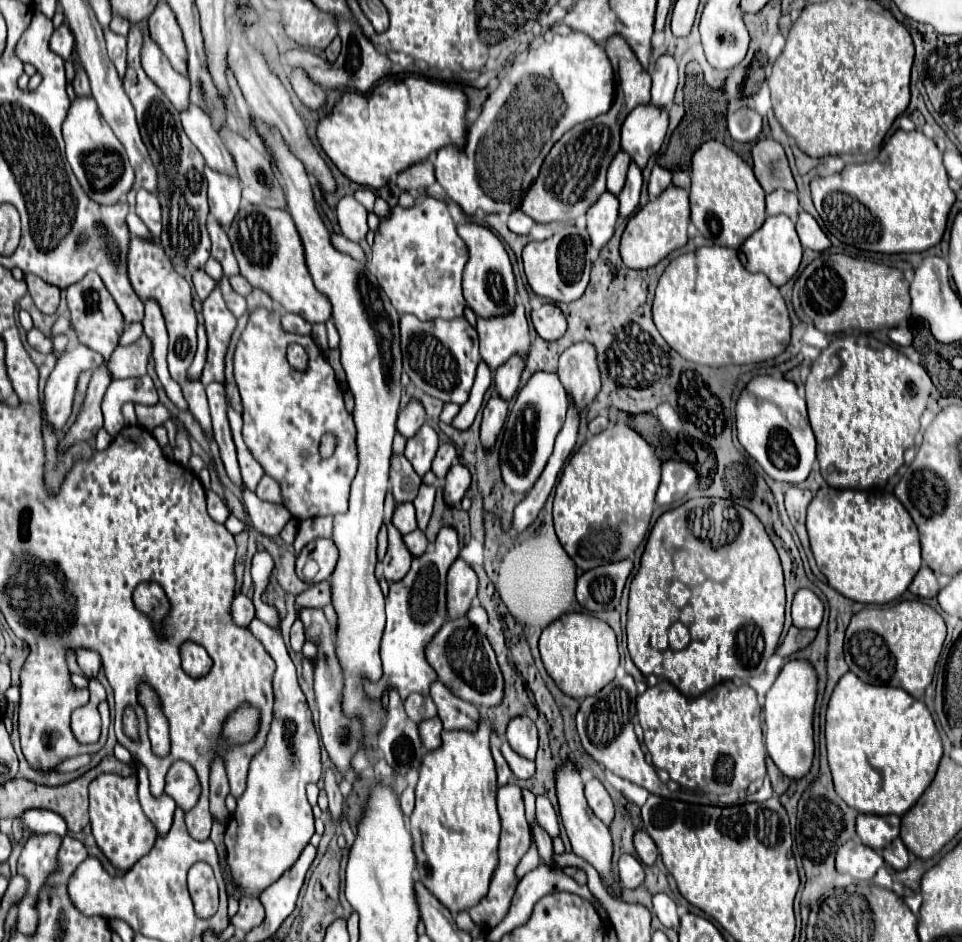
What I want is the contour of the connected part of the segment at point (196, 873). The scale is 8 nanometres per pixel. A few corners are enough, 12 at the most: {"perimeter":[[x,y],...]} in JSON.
{"perimeter":[[195,863],[187,885],[199,919],[213,917],[219,890],[211,866]]}

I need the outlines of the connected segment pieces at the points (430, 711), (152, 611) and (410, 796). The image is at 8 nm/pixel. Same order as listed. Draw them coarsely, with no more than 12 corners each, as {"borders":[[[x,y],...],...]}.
{"borders":[[[409,695],[405,711],[415,723],[437,717],[431,697]],[[157,583],[137,585],[137,609],[161,621],[169,609]],[[413,789],[401,793],[401,809],[405,815],[411,815],[415,793]]]}

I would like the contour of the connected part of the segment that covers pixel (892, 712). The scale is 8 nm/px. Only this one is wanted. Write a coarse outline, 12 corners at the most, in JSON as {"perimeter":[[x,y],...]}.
{"perimeter":[[855,673],[825,715],[839,797],[903,815],[943,755],[923,701]]}

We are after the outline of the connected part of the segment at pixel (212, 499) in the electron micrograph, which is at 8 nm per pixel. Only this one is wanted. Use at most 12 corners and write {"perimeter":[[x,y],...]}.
{"perimeter":[[212,490],[206,492],[208,514],[224,524],[230,509]]}

